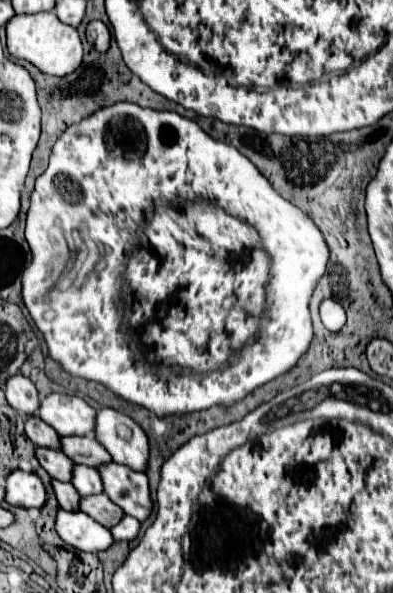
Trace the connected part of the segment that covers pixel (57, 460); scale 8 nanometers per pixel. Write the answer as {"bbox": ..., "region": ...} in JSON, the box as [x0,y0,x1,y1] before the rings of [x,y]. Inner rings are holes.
{"bbox":[37,447,73,481],"region":[[[37,447],[37,459],[45,467],[45,471],[57,479],[57,481],[71,481],[73,477],[73,467],[71,459],[63,451],[47,451],[45,447]]]}

